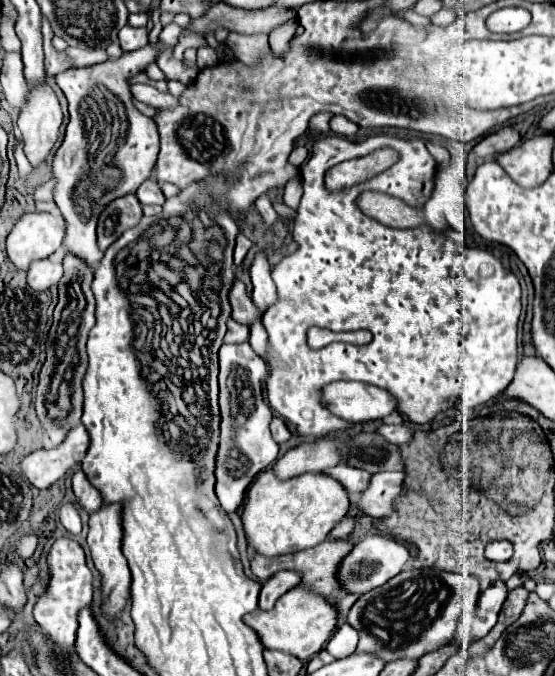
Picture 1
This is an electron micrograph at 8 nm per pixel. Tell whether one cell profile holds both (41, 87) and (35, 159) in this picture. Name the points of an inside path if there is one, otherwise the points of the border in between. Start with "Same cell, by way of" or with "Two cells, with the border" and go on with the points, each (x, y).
Same cell, by way of (35, 137)

